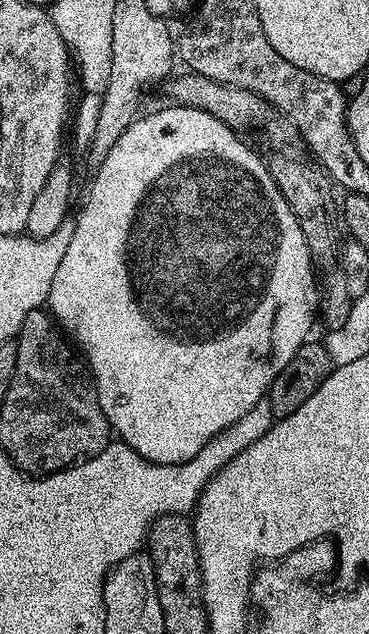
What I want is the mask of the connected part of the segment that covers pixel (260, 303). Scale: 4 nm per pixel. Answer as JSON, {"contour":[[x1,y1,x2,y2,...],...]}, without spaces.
{"contour":[[167,106,162,108,161,111,152,111,149,115,141,114,133,119,132,124,122,133,122,137,118,137,114,149,110,149,110,153,106,153,106,161,102,161,102,165,95,168,93,175,96,176,92,179,92,188,88,191,88,200,85,201,84,208,81,209,80,216,76,219,76,228,73,229,72,236,68,239,68,248,66,246,63,248,60,264,57,265,52,278,52,288,48,291,47,306,50,308,55,322,71,336,74,343,74,338,76,338,77,344,75,343,75,346,82,352,83,358,86,360,86,366,92,372,93,379,96,380,96,392,98,393,98,401,102,405,102,413,108,419,109,428,115,434,116,431,120,434,117,435,119,442,126,444,130,449,134,449,134,453,138,453,149,463,158,463,162,467,175,467,178,463,185,463,193,459,214,436,222,433,230,425,234,425,246,413,250,413,250,409,254,409,254,405,258,405,267,396,268,389,278,377,278,373,282,373,282,369,286,369,286,365,290,365,290,357,294,357,294,353,298,353,298,349,303,343,309,342,311,335,308,334,312,331,312,322,315,324,318,319,320,293,318,290,318,275,312,265,312,255,308,252,306,237,302,233,286,197,282,197,274,177,268,172,267,162,262,158,262,155,259,155,256,151,251,151,236,136,239,134,233,128,225,125,218,117,193,107]]}

